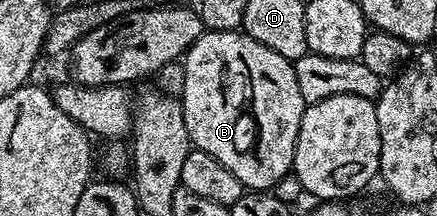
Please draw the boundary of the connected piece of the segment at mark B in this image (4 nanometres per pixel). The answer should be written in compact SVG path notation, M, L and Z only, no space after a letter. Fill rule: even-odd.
M242 29L207 30L186 50L182 62L181 101L192 147L221 160L221 164L225 164L225 168L229 168L229 172L233 172L233 176L237 176L248 191L274 191L275 185L286 174L292 173L297 132L301 128L301 116L305 109L293 63L273 52L273 48L265 48L265 44L253 40Z

